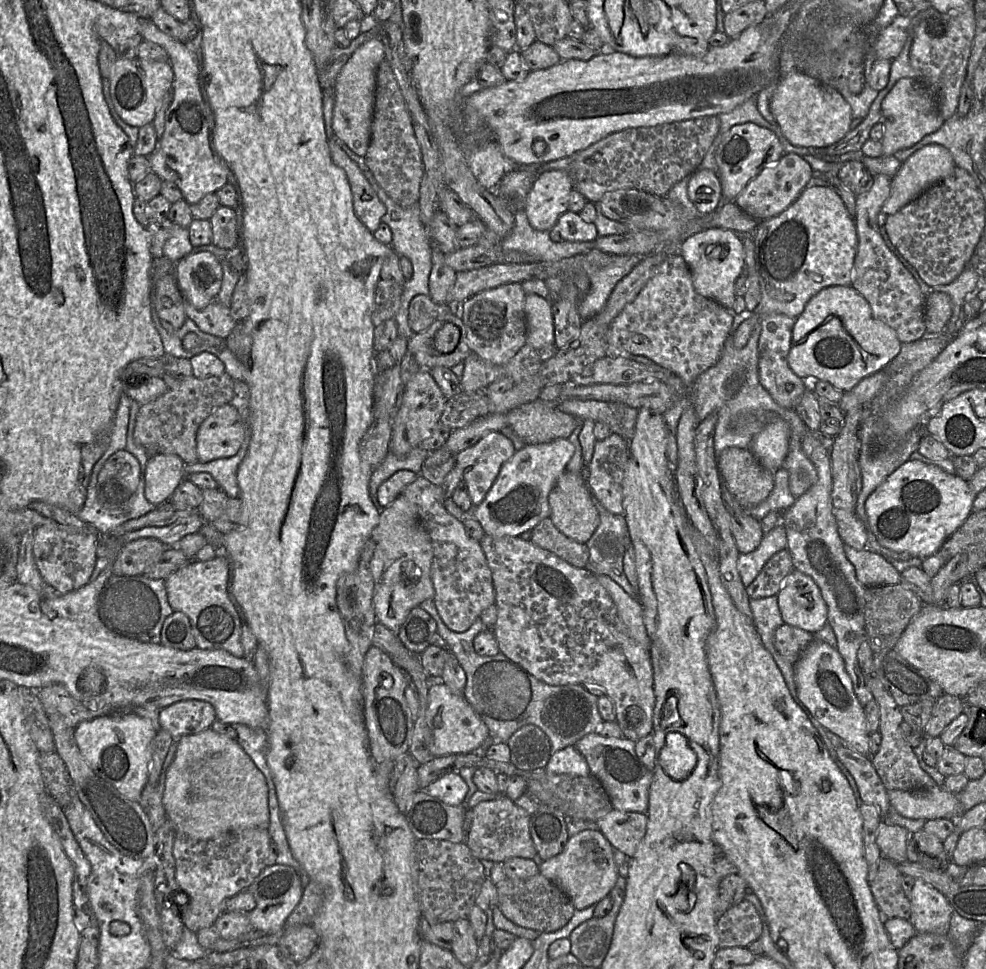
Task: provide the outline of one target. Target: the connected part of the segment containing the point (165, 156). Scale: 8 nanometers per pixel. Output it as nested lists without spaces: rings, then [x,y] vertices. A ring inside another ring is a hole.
[[[139,18],[139,35],[167,52],[174,73],[172,102],[165,114],[163,135],[149,156],[150,171],[162,181],[173,182],[180,189],[183,200],[190,205],[196,204],[228,183],[226,166],[214,148],[210,104],[204,99],[199,86],[199,60],[183,42],[160,31],[151,19]]]

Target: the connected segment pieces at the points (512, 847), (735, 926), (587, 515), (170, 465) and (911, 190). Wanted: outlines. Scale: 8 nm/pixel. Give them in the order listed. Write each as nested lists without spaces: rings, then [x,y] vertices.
[[[505,795],[481,801],[473,808],[470,830],[465,839],[472,855],[479,860],[501,862],[511,857],[532,859],[537,851],[530,835],[530,814]]]
[[[748,900],[729,908],[718,920],[719,948],[747,947],[761,936],[761,918]]]
[[[565,471],[556,481],[548,497],[550,519],[554,526],[568,538],[585,544],[597,529],[600,518],[593,503],[585,474]]]
[[[155,454],[145,467],[145,497],[153,504],[162,504],[171,497],[185,477],[184,461],[175,454]]]
[[[933,143],[917,150],[901,164],[894,175],[890,195],[883,204],[881,212],[888,216],[893,215],[902,207],[918,198],[928,188],[950,176],[956,166],[951,152],[942,145]]]

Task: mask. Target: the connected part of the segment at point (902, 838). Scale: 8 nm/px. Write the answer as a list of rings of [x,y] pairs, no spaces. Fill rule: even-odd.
[[[880,821],[876,842],[882,857],[893,861],[895,864],[907,861],[906,849],[909,836],[909,832],[904,827],[887,825]]]

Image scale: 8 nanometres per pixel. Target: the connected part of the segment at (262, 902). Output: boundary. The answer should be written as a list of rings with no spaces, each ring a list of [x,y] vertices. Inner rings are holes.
[[[282,864],[266,866],[248,888],[256,900],[256,907],[247,913],[253,928],[268,933],[283,932],[288,916],[302,897],[303,889],[299,875],[292,867]]]

